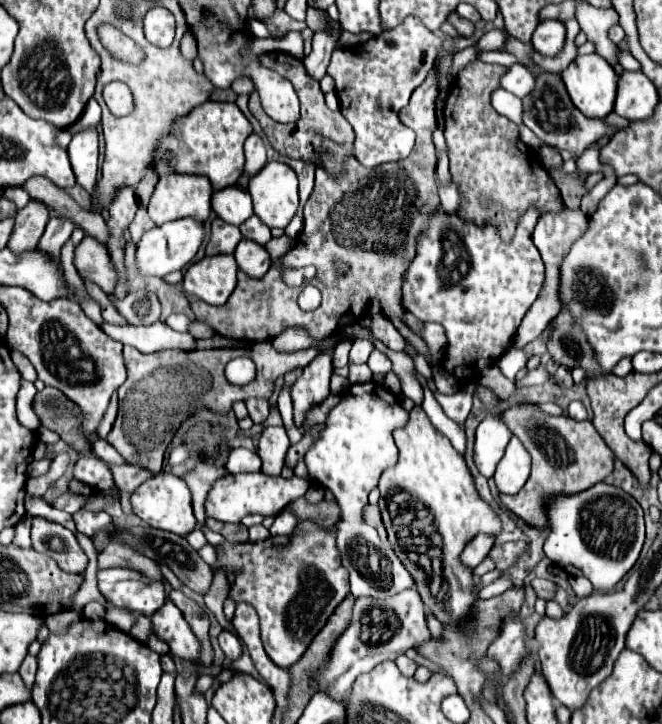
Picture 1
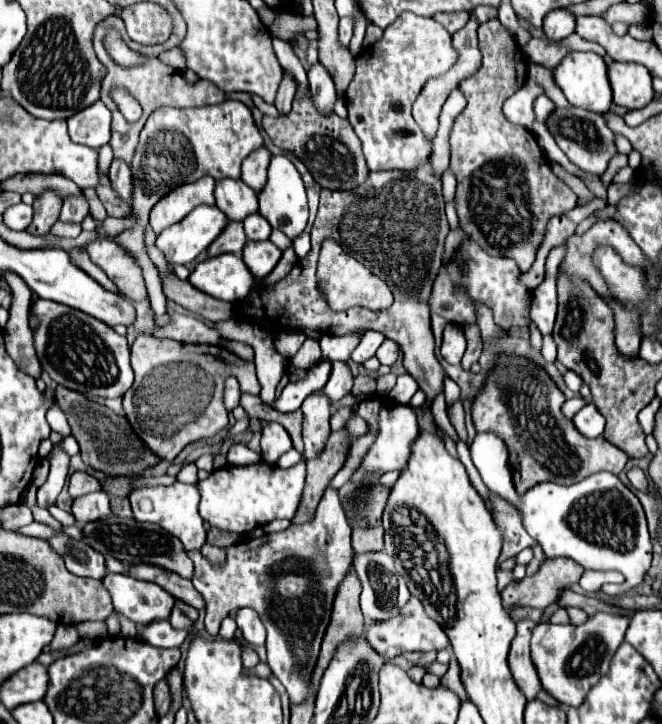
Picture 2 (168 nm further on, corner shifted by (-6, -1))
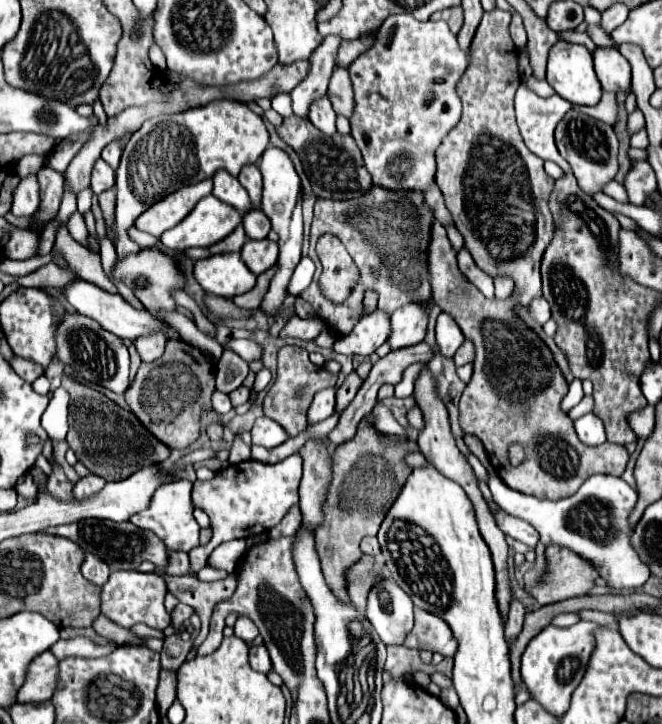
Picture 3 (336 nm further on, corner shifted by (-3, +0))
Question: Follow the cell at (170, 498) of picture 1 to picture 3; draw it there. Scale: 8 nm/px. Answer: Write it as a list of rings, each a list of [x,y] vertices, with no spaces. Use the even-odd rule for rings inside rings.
[[[178,479],[174,483],[162,485],[154,491],[148,509],[138,511],[136,515],[130,517],[130,521],[140,527],[140,529],[148,529],[154,531],[170,551],[190,551],[194,547],[200,545],[198,535],[200,535],[200,527],[196,523],[196,519],[192,517],[192,501],[190,501],[190,493],[192,493],[192,483],[188,479]]]

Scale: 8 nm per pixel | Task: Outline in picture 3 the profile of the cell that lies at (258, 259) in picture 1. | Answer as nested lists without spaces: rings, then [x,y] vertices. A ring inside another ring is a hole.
[[[250,239],[244,243],[240,253],[242,253],[242,261],[254,275],[264,273],[278,261],[278,245],[270,239],[262,239],[262,241]]]

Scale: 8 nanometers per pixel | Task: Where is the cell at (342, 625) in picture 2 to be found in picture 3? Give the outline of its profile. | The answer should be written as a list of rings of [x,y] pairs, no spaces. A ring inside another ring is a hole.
[[[370,417],[358,425],[358,435],[332,453],[332,483],[324,505],[326,523],[316,531],[316,553],[322,565],[322,575],[332,591],[344,603],[350,603],[346,591],[346,571],[362,557],[360,541],[366,535],[376,535],[386,511],[398,497],[402,483],[412,473],[402,459],[408,451],[416,451],[416,443],[396,443],[382,447],[382,433],[372,427]]]

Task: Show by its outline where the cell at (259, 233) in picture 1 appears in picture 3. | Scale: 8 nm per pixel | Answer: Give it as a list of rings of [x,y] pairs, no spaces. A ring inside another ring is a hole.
[[[252,209],[250,213],[242,215],[242,225],[248,239],[264,239],[270,231],[270,221],[260,209]]]

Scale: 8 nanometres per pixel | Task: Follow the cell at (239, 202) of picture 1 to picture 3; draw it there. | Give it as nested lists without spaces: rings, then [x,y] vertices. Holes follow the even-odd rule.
[[[218,171],[214,177],[214,191],[212,195],[228,205],[232,205],[234,209],[238,209],[238,213],[246,213],[252,209],[252,201],[248,191],[240,185],[240,181],[236,177],[232,177],[228,171]]]

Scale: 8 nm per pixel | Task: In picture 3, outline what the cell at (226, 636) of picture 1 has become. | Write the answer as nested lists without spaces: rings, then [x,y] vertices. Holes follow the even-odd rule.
[[[264,645],[250,647],[250,667],[260,673],[268,673],[272,669],[272,663],[270,663],[270,657],[268,657],[268,651]]]

